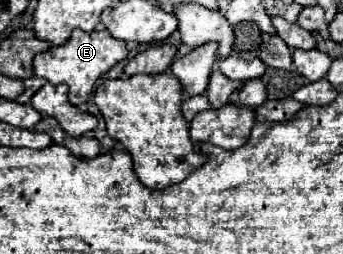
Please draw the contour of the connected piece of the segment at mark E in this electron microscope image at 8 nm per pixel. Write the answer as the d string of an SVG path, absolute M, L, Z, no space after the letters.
M73 30L71 38L63 46L53 46L47 52L41 52L33 58L35 74L49 80L51 84L67 84L69 86L69 102L79 106L89 100L95 90L95 82L101 74L105 74L119 60L127 58L127 46L123 40L113 38L107 30Z

